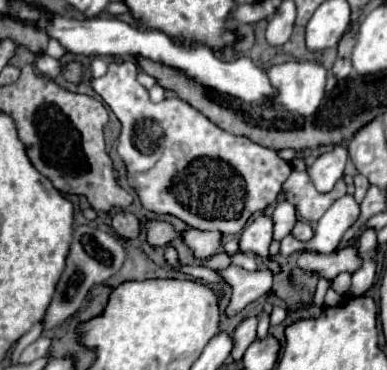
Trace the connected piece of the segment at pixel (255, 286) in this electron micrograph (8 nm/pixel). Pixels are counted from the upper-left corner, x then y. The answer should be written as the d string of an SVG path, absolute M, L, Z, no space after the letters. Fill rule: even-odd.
M228 266L228 268L216 270L216 272L232 288L232 300L226 310L228 316L236 314L246 304L258 300L260 296L264 296L266 292L272 290L272 272L270 270L248 272L240 266Z

